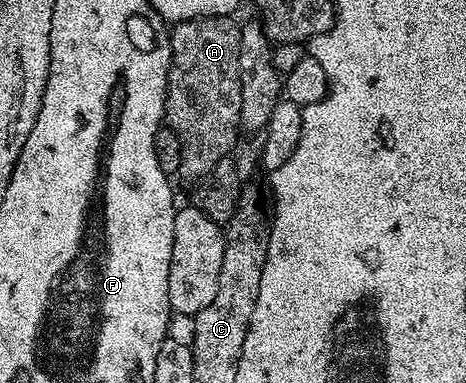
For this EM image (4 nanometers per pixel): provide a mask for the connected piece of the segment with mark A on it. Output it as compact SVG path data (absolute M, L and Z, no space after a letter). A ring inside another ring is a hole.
M233 17L197 18L177 23L170 30L170 71L166 85L165 125L180 136L182 159L178 174L181 177L201 180L214 169L220 159L231 153L234 141L240 135L240 40L242 32Z

